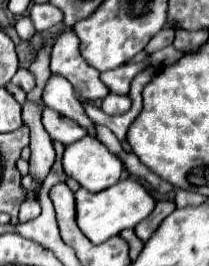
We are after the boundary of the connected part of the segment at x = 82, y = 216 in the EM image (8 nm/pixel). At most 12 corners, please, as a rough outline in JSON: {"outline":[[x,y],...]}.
{"outline":[[134,178],[76,192],[76,222],[92,244],[154,210]]}

